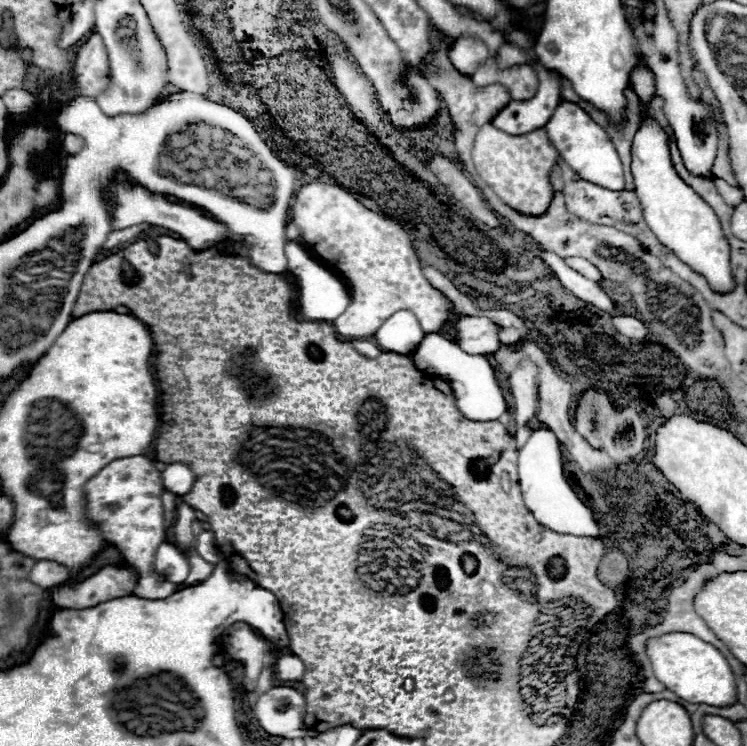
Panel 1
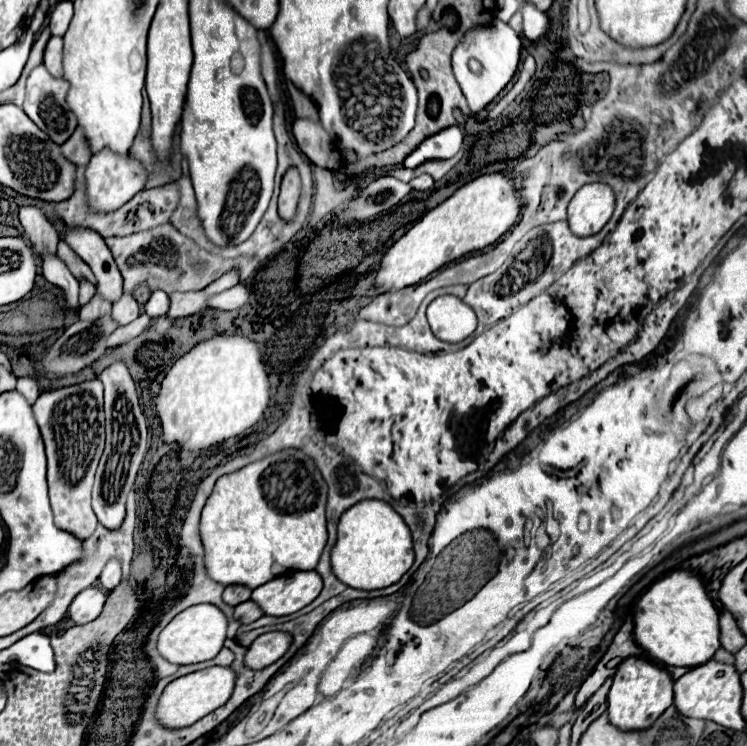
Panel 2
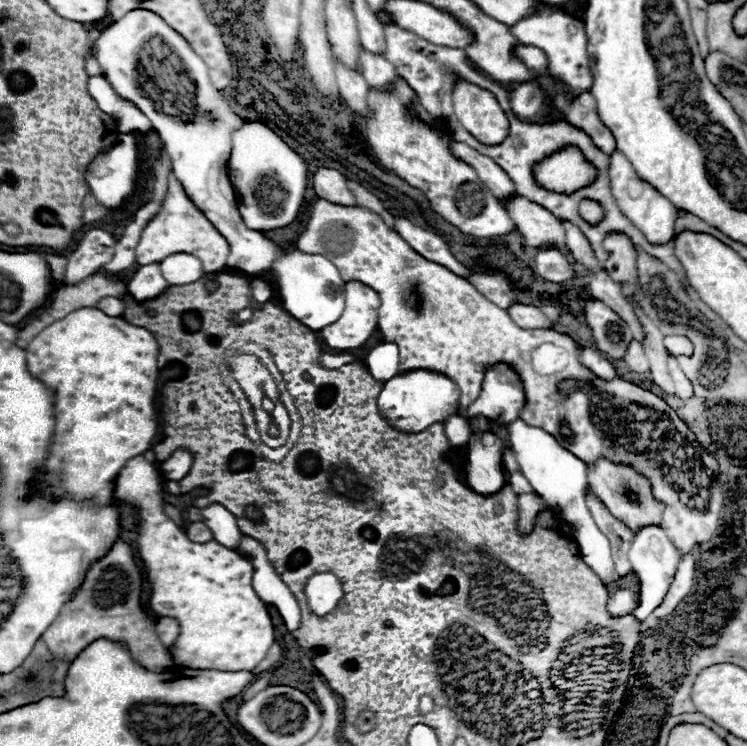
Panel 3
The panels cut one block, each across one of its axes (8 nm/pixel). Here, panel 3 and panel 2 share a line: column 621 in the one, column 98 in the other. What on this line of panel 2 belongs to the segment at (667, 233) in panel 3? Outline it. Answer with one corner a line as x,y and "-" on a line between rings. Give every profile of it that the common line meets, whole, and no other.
106,148
104,152
98,152
92,156
88,168
86,168
86,186
88,186
88,204
90,208
96,208
96,212
108,212
118,206
122,206
130,196
134,196
138,190
142,190
148,182
150,172
144,168
144,164
130,154
120,156

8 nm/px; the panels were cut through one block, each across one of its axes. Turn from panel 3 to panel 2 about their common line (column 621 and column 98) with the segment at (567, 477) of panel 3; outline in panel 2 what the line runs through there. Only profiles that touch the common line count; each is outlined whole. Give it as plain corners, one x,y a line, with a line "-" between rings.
116,558
108,560
106,566
102,568
100,576
98,576
100,584
102,584
106,590
112,590
112,588
120,582
120,578
122,578
122,566
120,566
120,562
118,562

